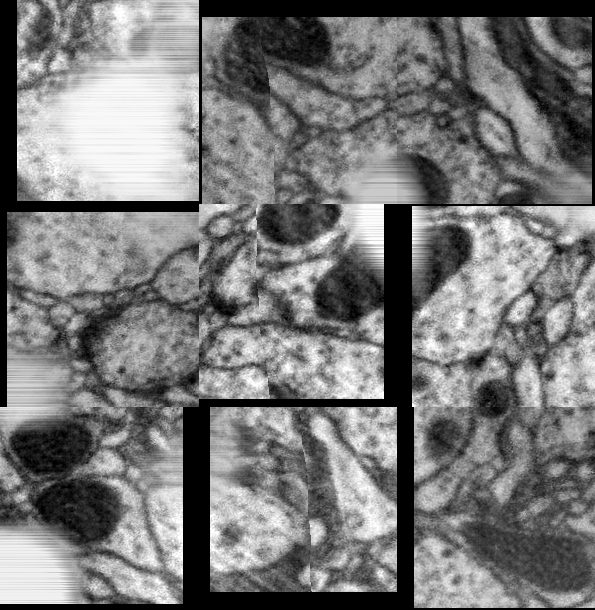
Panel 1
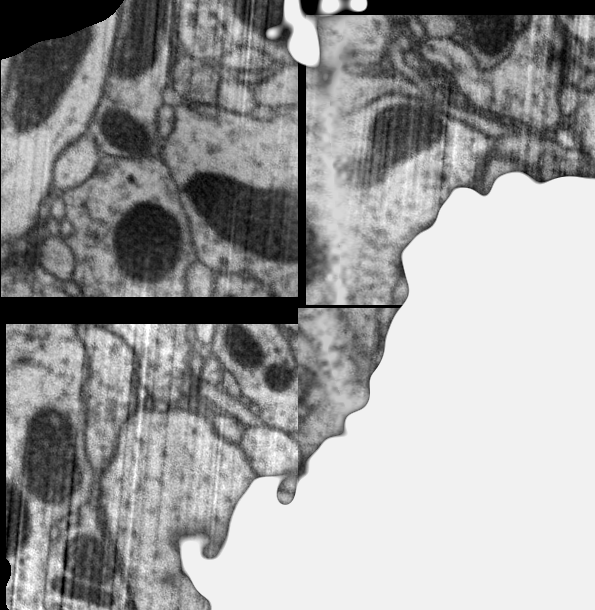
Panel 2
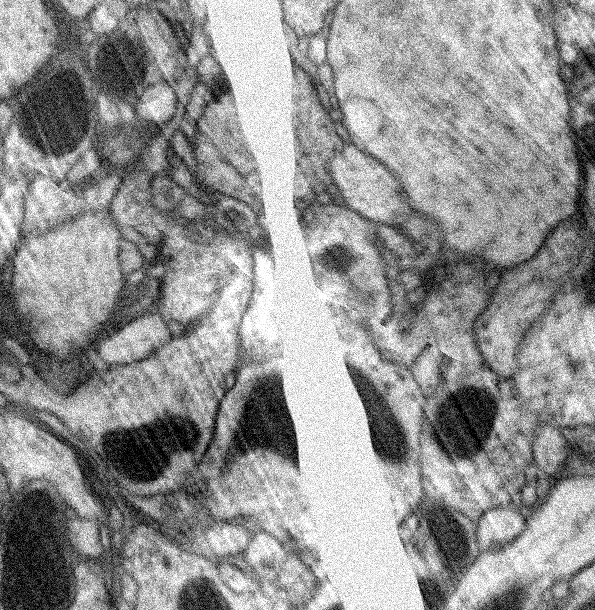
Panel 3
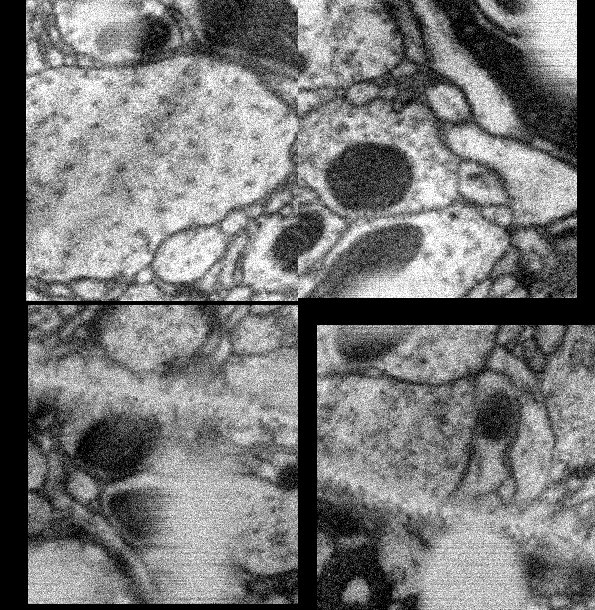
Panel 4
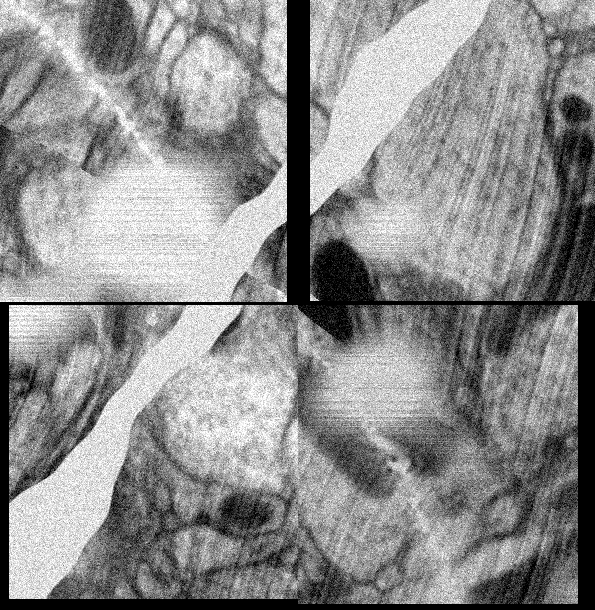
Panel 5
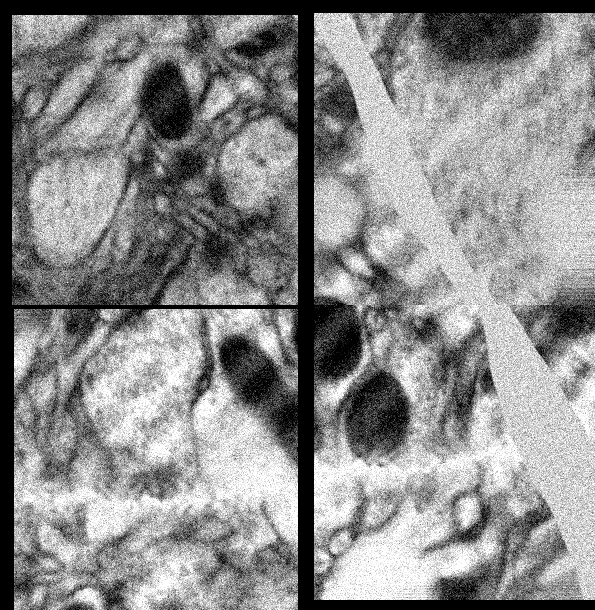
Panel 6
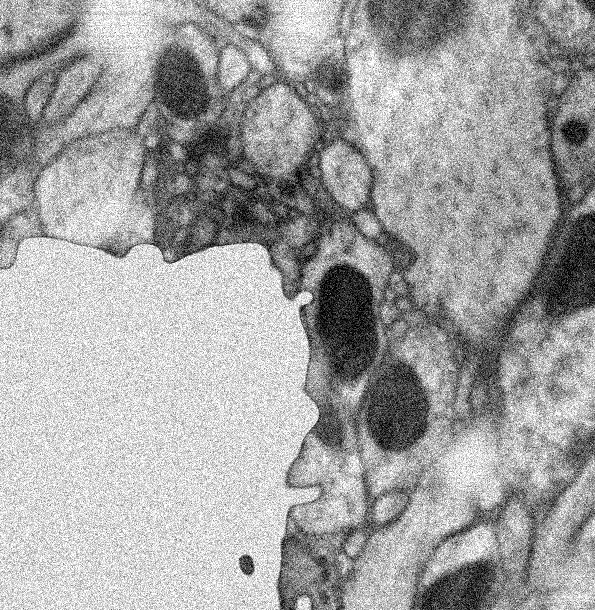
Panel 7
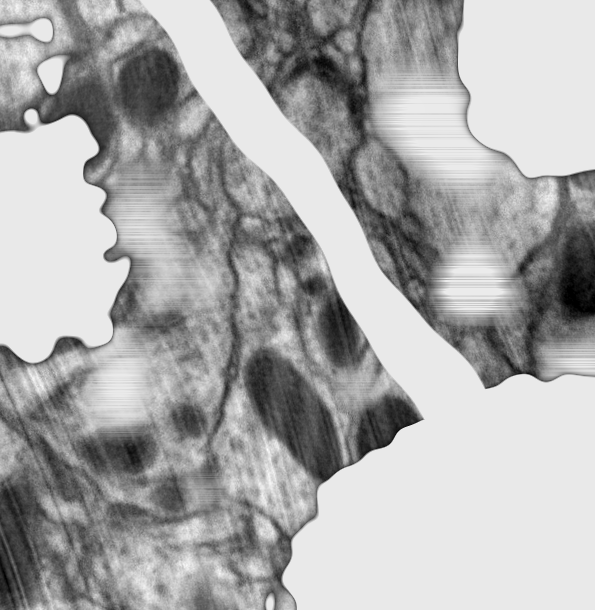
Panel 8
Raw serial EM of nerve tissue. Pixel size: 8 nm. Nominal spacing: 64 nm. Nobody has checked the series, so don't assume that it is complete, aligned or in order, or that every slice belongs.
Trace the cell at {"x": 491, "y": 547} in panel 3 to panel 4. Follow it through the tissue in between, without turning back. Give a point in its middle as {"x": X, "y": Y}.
{"x": 448, "y": 103}

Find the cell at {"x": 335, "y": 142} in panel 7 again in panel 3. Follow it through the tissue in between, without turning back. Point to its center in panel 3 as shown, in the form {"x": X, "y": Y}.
{"x": 368, "y": 186}

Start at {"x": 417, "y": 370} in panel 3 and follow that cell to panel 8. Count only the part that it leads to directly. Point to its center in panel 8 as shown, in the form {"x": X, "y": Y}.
{"x": 364, "y": 379}

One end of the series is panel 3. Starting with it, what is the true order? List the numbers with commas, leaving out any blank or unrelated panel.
3, 2, 8, 1, 4, 5, 6, 7

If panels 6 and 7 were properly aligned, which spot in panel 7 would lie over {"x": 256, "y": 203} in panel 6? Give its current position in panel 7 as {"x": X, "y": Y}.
{"x": 282, "y": 170}

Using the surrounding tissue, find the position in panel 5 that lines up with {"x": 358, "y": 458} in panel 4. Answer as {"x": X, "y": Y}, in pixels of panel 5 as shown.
{"x": 213, "y": 372}

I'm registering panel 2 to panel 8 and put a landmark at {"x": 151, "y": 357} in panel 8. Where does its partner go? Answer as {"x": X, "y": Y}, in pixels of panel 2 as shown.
{"x": 410, "y": 225}

